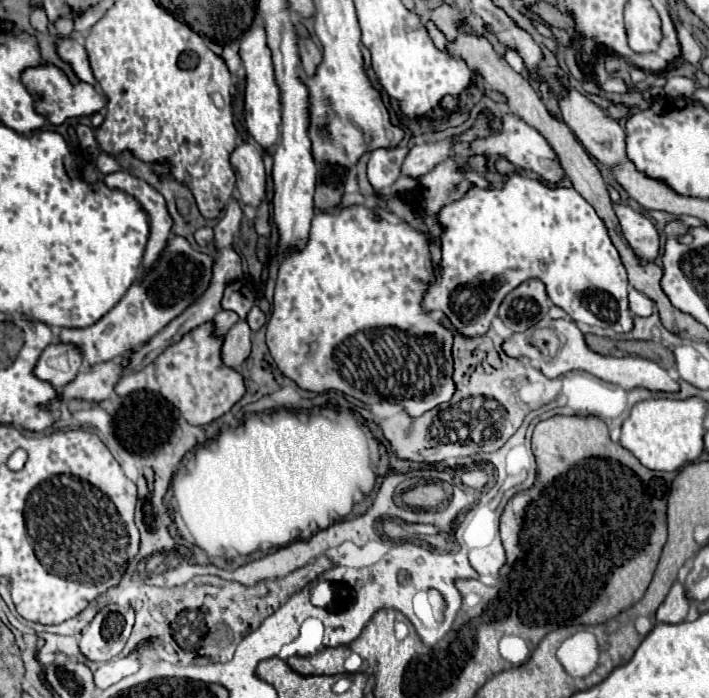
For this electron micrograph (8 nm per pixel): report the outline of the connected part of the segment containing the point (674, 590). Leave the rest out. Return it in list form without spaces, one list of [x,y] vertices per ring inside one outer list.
[[[675,582],[665,598],[665,602],[657,610],[659,622],[683,622],[689,612],[691,600],[687,598],[687,590],[683,582]]]

